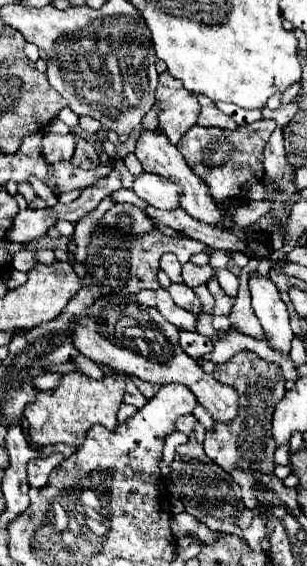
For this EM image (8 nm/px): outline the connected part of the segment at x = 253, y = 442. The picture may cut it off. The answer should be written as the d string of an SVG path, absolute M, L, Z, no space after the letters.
M244 350L244 352L236 354L230 362L224 362L224 364L216 366L214 378L218 378L218 382L230 384L238 390L238 394L240 394L240 412L238 412L236 420L224 422L224 424L216 422L214 430L206 432L206 438L204 438L206 456L228 472L232 468L272 472L274 470L272 456L274 456L276 444L272 442L270 422L272 422L274 406L286 394L286 390L284 390L286 380L282 378L280 366L270 364L270 362L262 360L260 356L256 356L254 352Z

